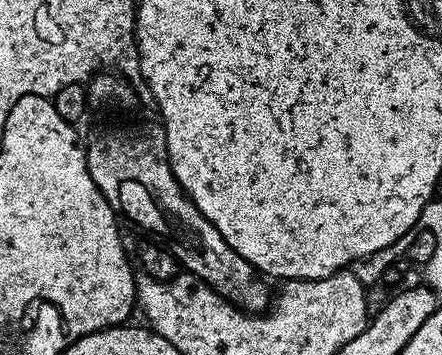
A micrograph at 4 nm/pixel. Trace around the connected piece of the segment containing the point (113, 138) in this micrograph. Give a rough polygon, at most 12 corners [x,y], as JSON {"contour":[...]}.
{"contour":[[159,121],[87,143],[104,197],[248,314],[269,283],[198,212]]}

